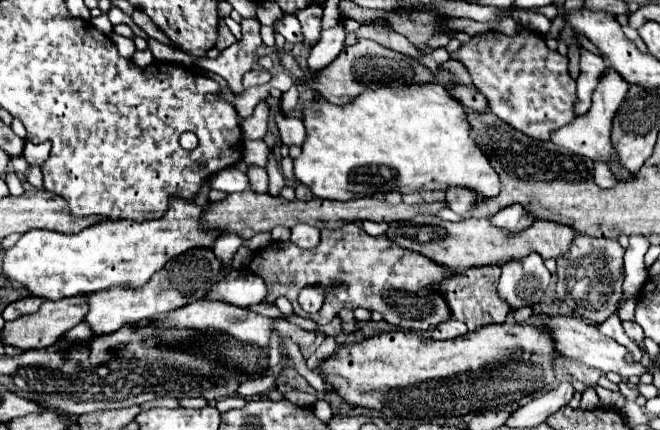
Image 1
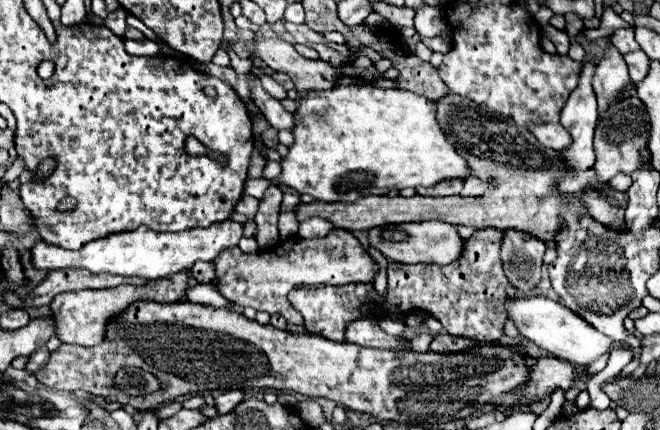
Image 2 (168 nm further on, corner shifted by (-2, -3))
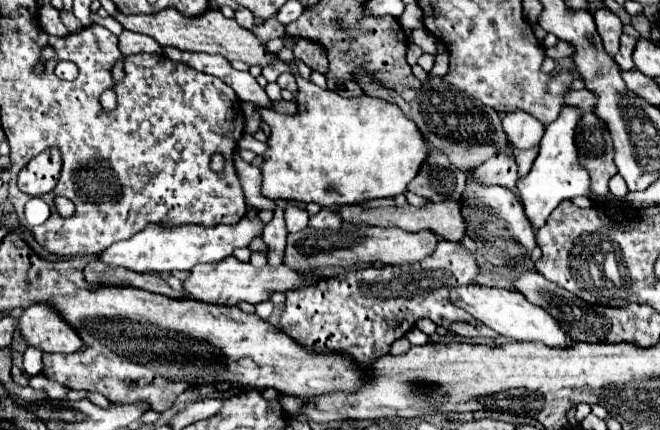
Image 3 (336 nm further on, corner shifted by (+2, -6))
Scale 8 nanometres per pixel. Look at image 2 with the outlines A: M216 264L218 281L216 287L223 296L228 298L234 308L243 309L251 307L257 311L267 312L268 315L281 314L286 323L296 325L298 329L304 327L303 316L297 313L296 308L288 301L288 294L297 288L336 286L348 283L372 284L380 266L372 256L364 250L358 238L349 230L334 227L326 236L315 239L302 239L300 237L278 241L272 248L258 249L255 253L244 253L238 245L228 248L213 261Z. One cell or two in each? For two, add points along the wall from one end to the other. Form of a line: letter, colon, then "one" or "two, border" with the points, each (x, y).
A: one

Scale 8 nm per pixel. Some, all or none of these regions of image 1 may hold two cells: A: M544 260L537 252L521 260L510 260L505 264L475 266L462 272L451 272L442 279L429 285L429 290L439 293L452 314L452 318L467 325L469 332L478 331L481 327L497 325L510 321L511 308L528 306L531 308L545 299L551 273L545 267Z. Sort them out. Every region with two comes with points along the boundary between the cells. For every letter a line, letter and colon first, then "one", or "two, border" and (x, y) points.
A: two, border (499, 266), (500, 273), (496, 285), (497, 292), (511, 307)

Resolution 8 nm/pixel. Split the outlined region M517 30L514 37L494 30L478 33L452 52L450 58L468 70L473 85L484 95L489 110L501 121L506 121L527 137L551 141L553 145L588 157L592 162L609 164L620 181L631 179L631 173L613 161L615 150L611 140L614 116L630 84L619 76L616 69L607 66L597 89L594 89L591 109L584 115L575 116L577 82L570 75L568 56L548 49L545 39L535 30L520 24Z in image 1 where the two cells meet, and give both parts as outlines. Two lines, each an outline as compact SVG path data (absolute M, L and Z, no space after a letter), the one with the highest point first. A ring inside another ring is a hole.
M518 24L518 34L514 37L504 35L500 31L488 31L474 35L471 41L450 54L450 58L458 61L470 73L470 78L475 87L480 90L488 103L489 110L500 117L501 121L514 127L517 131L541 141L549 141L550 134L555 129L568 125L575 118L574 102L576 102L577 82L570 75L569 59L557 50L546 47L545 39L535 30Z
M607 66L607 69L601 75L597 89L594 89L592 106L588 113L575 116L568 125L555 129L555 131L550 134L549 141L551 141L553 145L557 145L557 147L562 147L577 155L588 157L592 162L605 162L609 164L620 181L631 179L631 173L629 173L624 166L613 161L612 156L615 150L611 140L612 122L618 108L620 108L620 104L626 96L628 88L630 88L630 84L627 83L622 76L619 76L618 71Z

